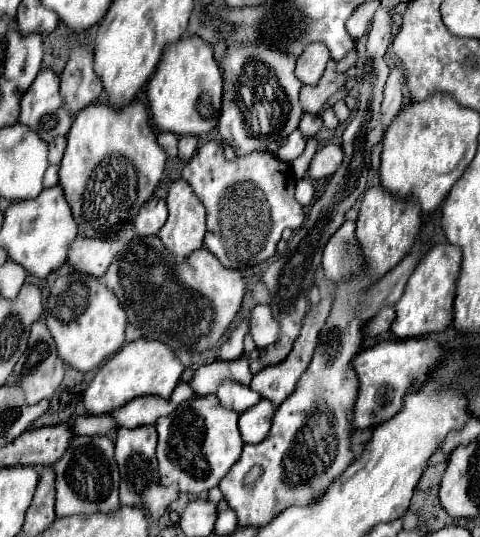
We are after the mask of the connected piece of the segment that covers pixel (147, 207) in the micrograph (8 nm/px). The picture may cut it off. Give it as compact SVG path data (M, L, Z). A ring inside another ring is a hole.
M149 199L141 209L139 209L139 215L135 219L135 229L141 237L147 237L147 235L157 235L159 229L165 225L167 221L167 205L165 205L165 199Z

